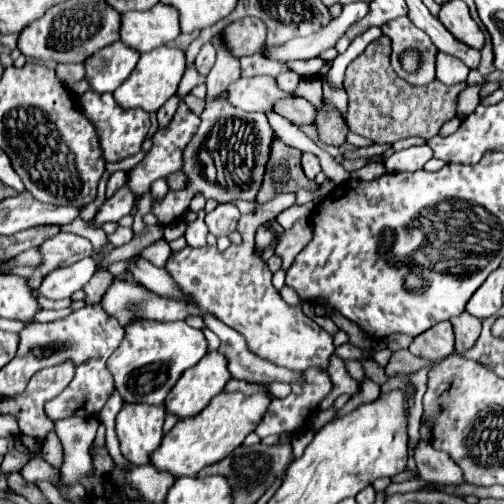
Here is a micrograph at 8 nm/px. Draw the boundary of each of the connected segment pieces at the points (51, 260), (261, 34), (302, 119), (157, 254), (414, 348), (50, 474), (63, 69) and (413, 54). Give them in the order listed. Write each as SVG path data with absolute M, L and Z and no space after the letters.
M58 232L54 238L46 240L40 246L40 250L44 256L42 268L46 268L48 272L54 268L60 268L60 266L72 266L78 260L92 256L90 240L86 240L78 234L68 234L68 232Z
M248 16L226 26L222 30L222 36L234 56L250 56L264 48L266 24L262 24L262 20L258 18Z
M304 98L280 100L274 106L274 112L282 114L284 118L288 118L290 122L294 122L298 126L316 126L316 108Z
M158 240L158 242L154 242L154 244L150 244L148 248L144 248L144 252L142 252L142 256L146 258L146 260L150 260L154 266L166 266L166 260L168 260L168 242L166 240Z
M438 322L434 328L418 334L410 348L408 348L414 356L436 362L442 360L446 356L450 356L450 352L454 352L454 330L452 324L446 322Z
M32 458L32 460L28 460L28 464L22 468L20 474L24 476L26 482L48 480L48 482L56 484L54 480L60 478L60 476L58 476L58 468L54 468L52 464L48 464L44 458Z
M58 64L56 74L66 86L72 86L84 78L84 64Z
M404 50L400 54L400 64L410 74L418 72L418 68L420 68L420 52L418 50Z

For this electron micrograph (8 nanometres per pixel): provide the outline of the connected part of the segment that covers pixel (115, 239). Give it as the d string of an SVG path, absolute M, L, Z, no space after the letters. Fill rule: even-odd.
M118 226L116 231L112 233L111 235L108 235L108 241L114 246L114 247L120 247L128 242L131 241L131 239L134 236L134 232L132 228L130 227L123 227Z

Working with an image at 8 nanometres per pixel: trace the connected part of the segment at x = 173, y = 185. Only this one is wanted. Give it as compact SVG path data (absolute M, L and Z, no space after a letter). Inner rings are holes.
M174 172L174 174L166 176L166 182L168 182L168 188L170 188L170 190L186 188L186 184L188 184L188 176L186 176L184 172Z

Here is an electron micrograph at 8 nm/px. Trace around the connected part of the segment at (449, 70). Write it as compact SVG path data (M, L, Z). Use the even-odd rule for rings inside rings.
M438 52L438 74L436 76L440 82L444 82L444 84L466 82L468 72L470 72L470 68L462 60L448 56L444 52Z

